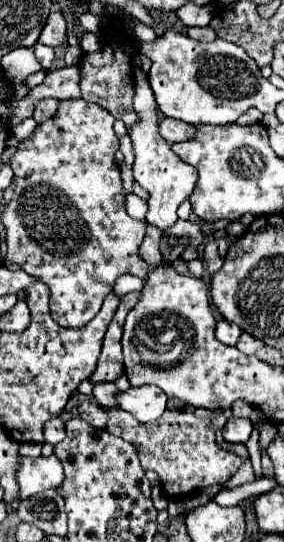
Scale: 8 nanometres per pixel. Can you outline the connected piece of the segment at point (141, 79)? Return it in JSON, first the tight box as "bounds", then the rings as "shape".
{"bounds":[129,67,197,231],"shape":[[[135,67],[135,97],[133,97],[133,109],[137,113],[137,123],[131,125],[129,137],[133,143],[133,175],[135,181],[149,193],[149,211],[147,211],[147,223],[159,227],[161,231],[175,225],[177,221],[177,207],[181,201],[189,199],[195,183],[197,183],[197,171],[183,163],[171,149],[171,145],[159,135],[159,109],[155,103],[153,89],[149,85],[149,77],[141,67]]]}

